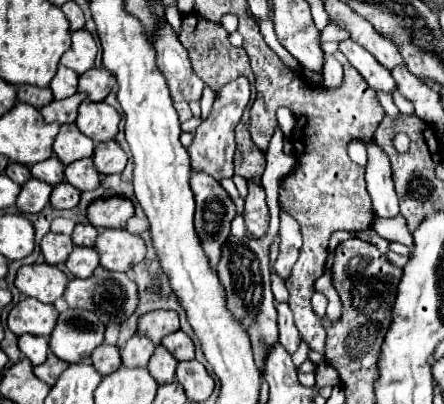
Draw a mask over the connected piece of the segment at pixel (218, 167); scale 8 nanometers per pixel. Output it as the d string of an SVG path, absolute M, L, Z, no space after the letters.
M232 83L232 85L224 85L218 91L218 97L212 105L212 111L208 115L208 119L196 129L196 137L192 141L192 145L188 147L190 159L192 159L192 169L196 171L204 171L208 175L212 175L214 179L222 179L222 177L232 177L234 175L234 127L238 125L244 107L248 105L250 99L250 89L248 85Z

